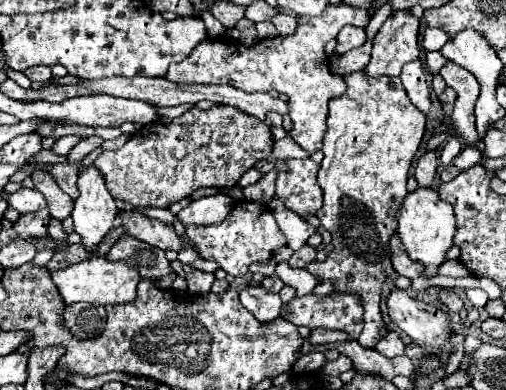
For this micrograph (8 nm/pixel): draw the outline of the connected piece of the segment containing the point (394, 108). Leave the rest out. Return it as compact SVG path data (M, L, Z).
M352 72L344 76L346 92L328 102L328 120L324 134L324 160L318 172L318 184L324 192L324 206L318 210L322 226L332 234L332 252L326 262L308 264L308 272L316 278L332 280L336 292L350 292L362 300L364 306L364 330L360 334L360 344L372 348L384 336L384 322L380 316L380 288L382 282L394 274L390 264L388 240L396 232L394 214L406 198L406 180L412 158L424 136L424 114L410 102L400 78L378 76L372 78L362 72Z

